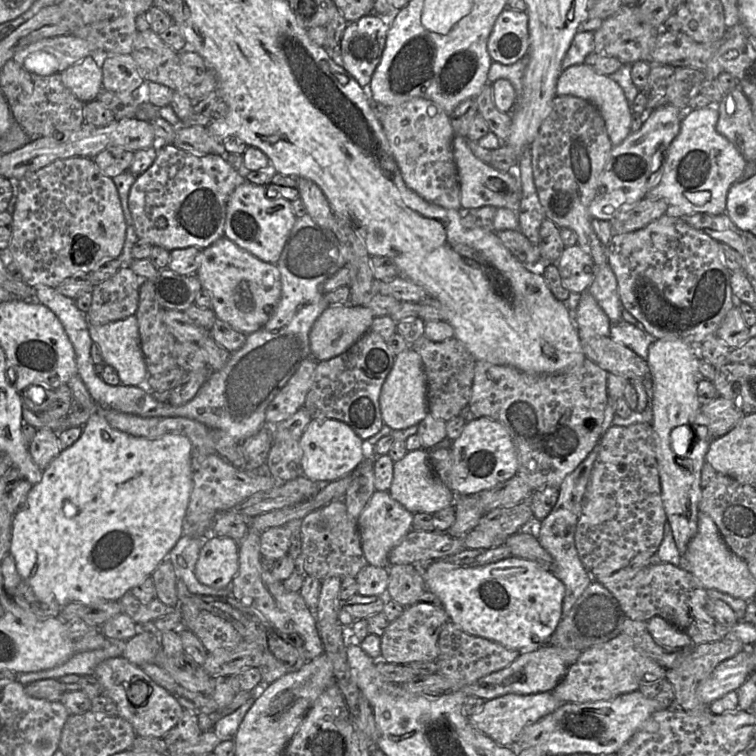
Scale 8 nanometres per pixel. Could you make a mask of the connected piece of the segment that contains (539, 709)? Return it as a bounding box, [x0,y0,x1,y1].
[470,692,561,746]

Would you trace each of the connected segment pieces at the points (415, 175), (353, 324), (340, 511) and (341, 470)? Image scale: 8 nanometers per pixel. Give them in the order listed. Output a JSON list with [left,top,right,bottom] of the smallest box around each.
[[381,98,460,210],[311,306,374,362],[297,500,368,581],[299,419,367,484]]

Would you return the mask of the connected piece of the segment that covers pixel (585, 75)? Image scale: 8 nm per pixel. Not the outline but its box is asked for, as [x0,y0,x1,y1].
[555,64,632,146]

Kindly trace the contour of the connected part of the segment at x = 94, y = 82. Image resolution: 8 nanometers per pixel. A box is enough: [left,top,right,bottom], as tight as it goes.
[61,55,102,102]

